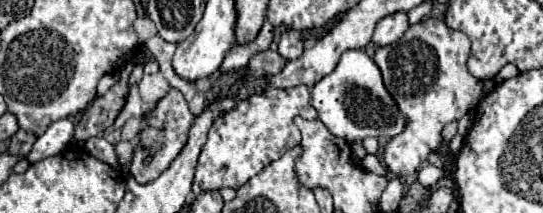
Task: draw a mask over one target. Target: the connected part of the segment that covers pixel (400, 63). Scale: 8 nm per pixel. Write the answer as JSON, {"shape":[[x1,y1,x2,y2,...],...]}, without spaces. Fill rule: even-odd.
{"shape":[[425,18,419,24,411,26,397,42,377,48,373,60,375,60,375,64,379,66,379,70,383,74,383,82,387,86,387,90,395,98,399,110,409,120,405,132,395,136,393,140,389,140,387,146,385,146,385,154,383,154,385,164,393,174,407,176,407,174,417,172,419,166,425,162,425,158,441,146,441,142,443,142,441,128,447,122,461,120,475,104,479,104,479,100,481,100,481,80,473,78,467,70,469,48,471,48,471,42,465,34,447,28,445,22,437,20,437,18]]}

